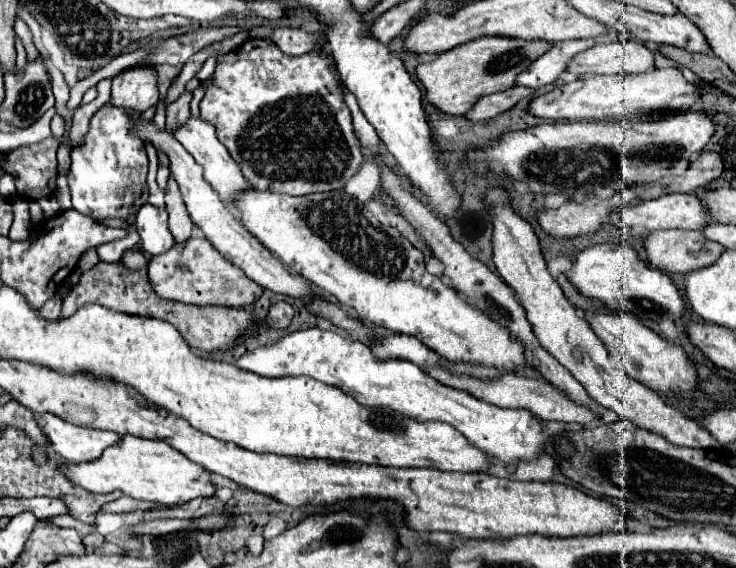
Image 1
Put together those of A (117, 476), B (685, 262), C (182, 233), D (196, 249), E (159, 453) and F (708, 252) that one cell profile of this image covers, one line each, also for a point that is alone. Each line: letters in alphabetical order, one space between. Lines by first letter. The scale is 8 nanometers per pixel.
A E
B F
C
D

